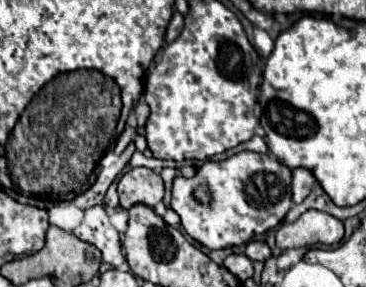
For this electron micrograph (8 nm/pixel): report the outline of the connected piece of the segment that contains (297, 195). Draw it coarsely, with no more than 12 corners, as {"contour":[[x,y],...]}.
{"contour":[[308,169],[292,171],[292,201],[302,203],[314,187]]}

